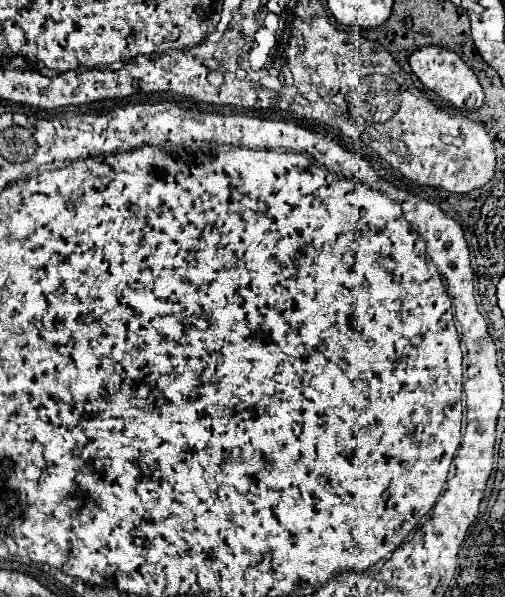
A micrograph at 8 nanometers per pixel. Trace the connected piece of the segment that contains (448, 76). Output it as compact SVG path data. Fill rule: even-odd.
M436 45L422 47L422 49L418 49L418 51L414 51L410 55L410 65L412 65L412 71L418 75L418 79L422 81L422 85L426 89L434 91L436 95L440 95L442 99L450 101L458 109L466 111L466 109L472 109L474 105L476 105L474 109L482 107L482 103L484 103L484 91L482 91L482 87L480 87L474 71L454 51L450 51L446 47L436 47ZM470 97L474 99L474 103L470 101Z

